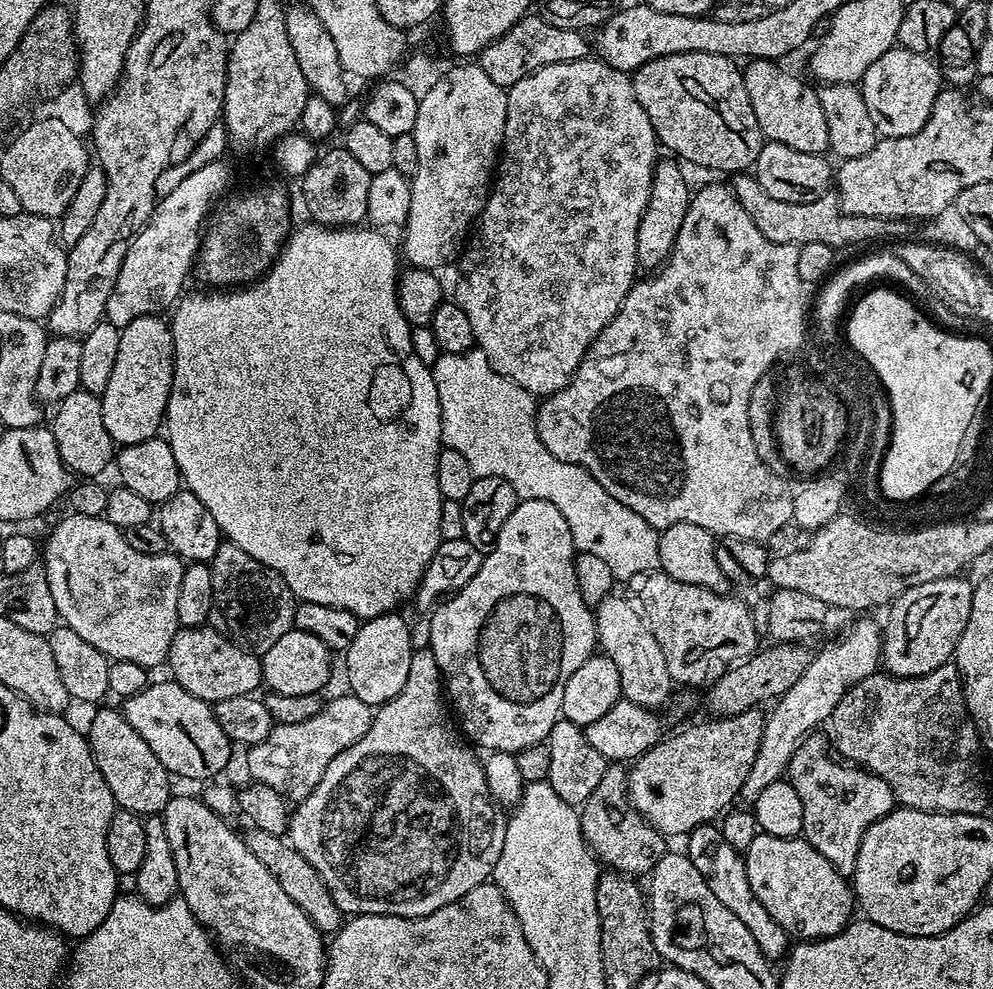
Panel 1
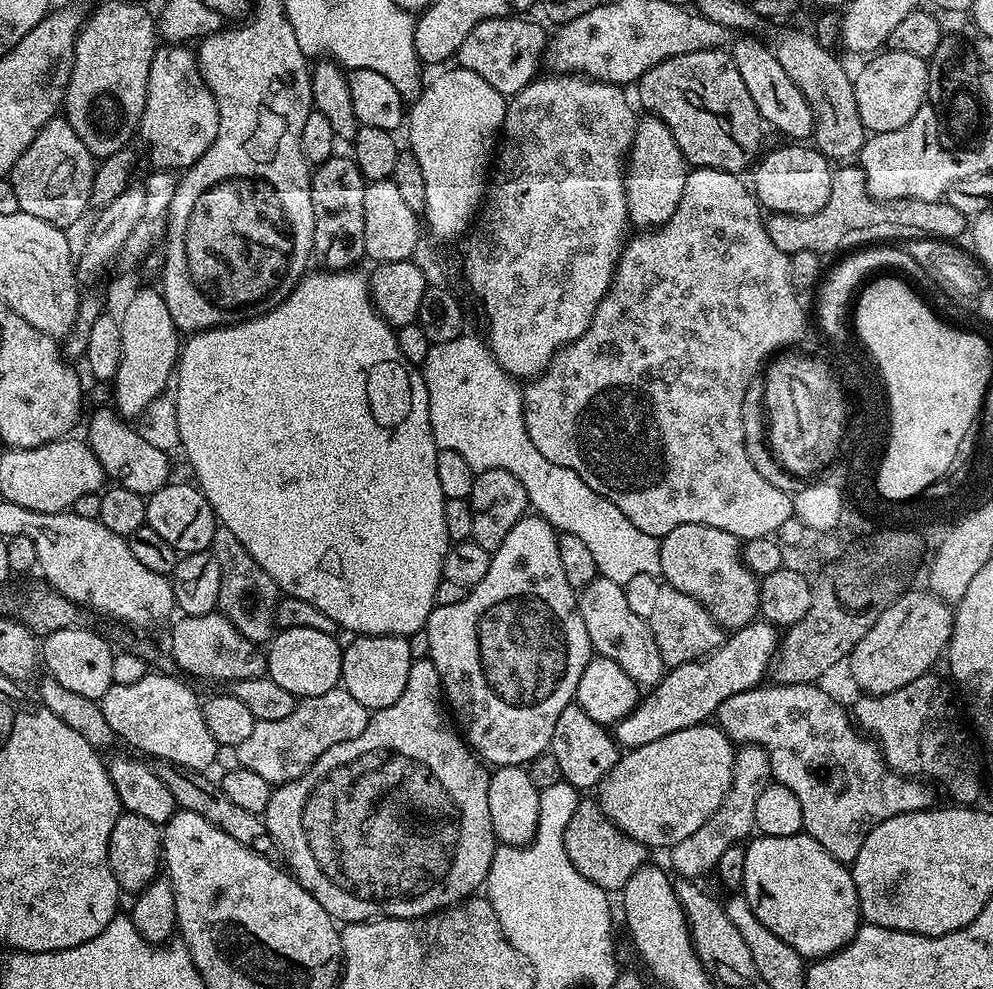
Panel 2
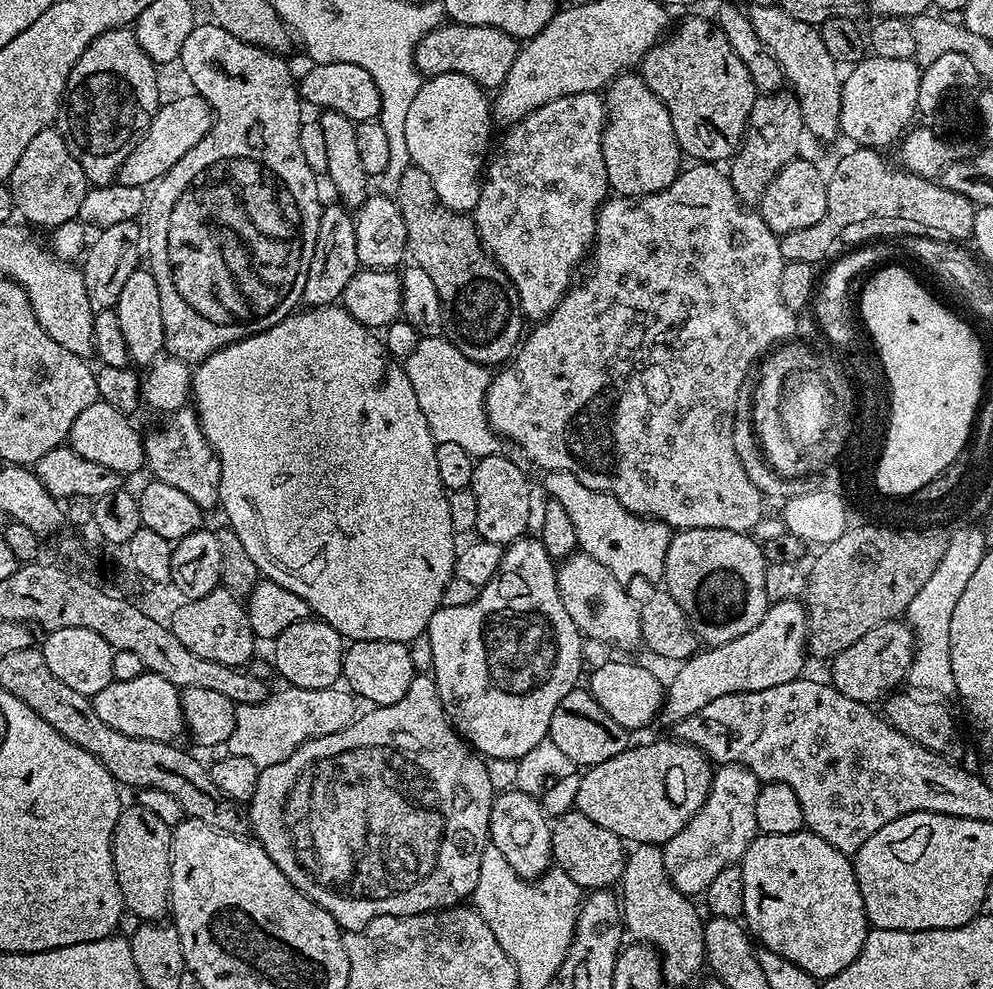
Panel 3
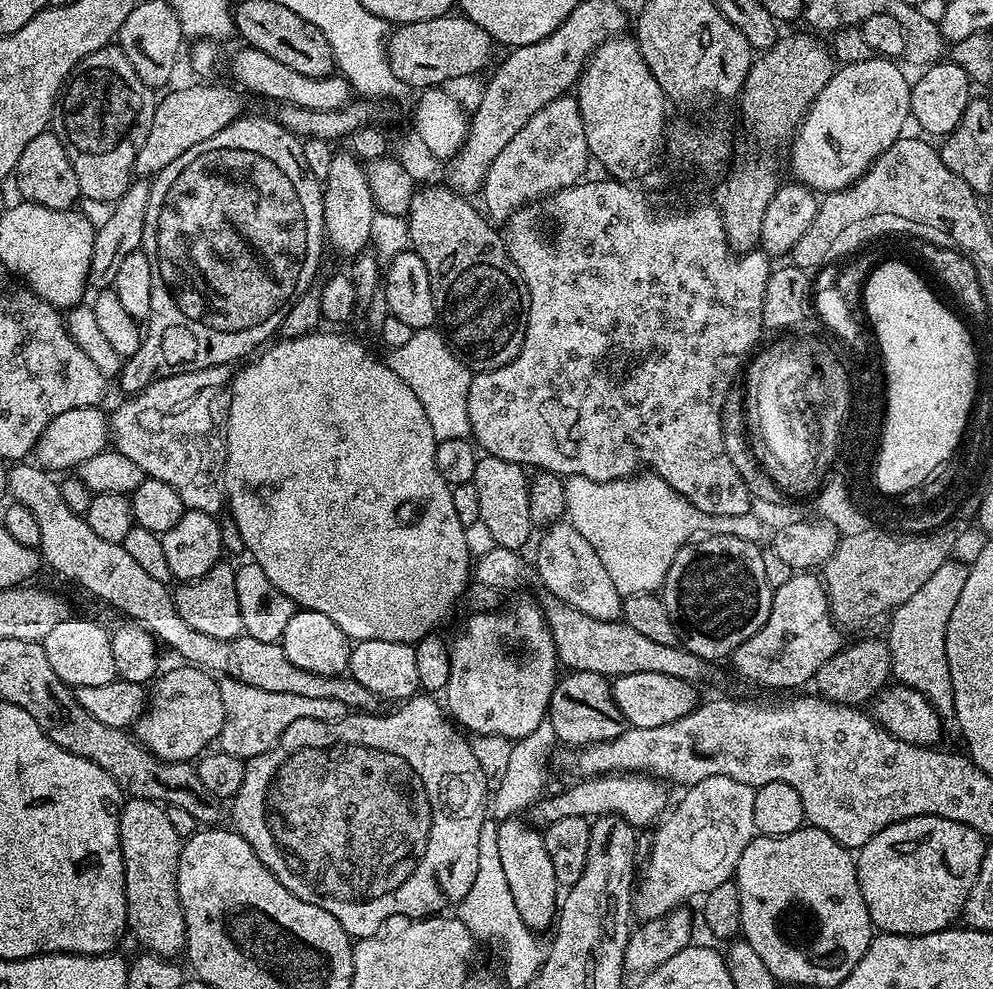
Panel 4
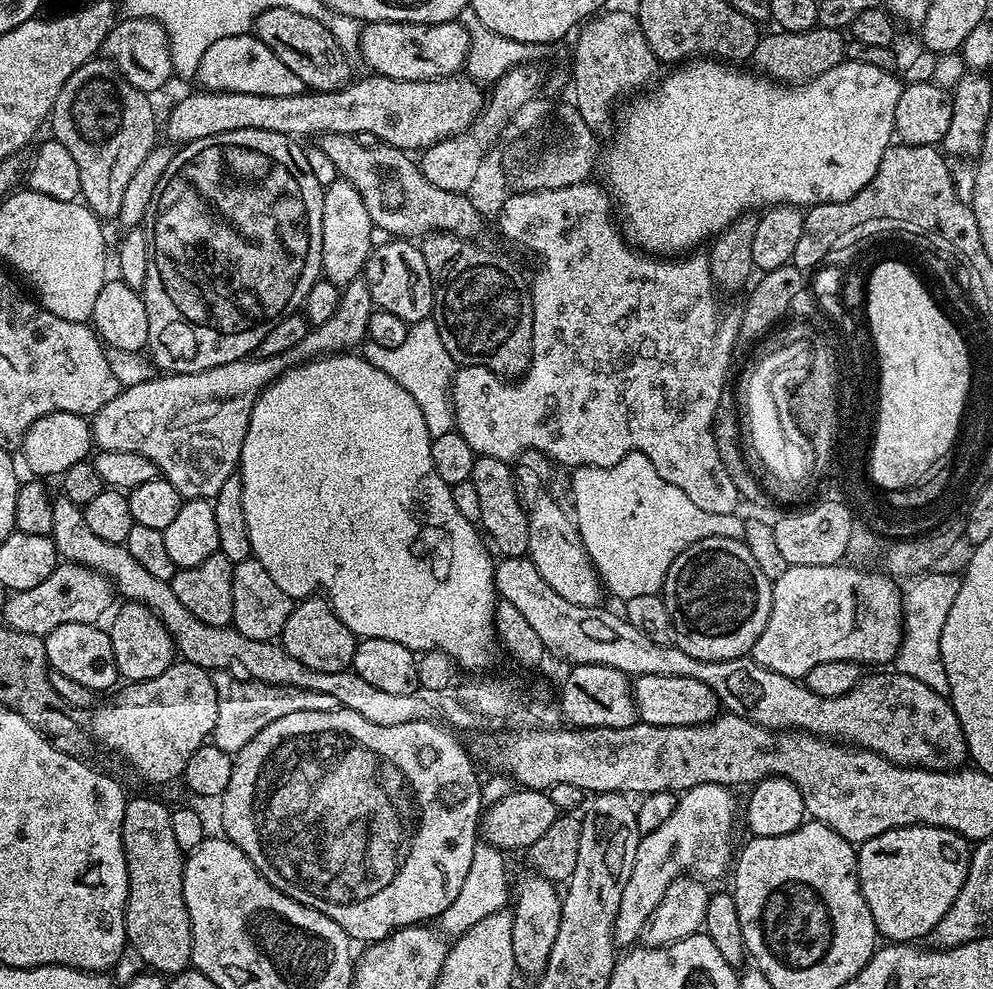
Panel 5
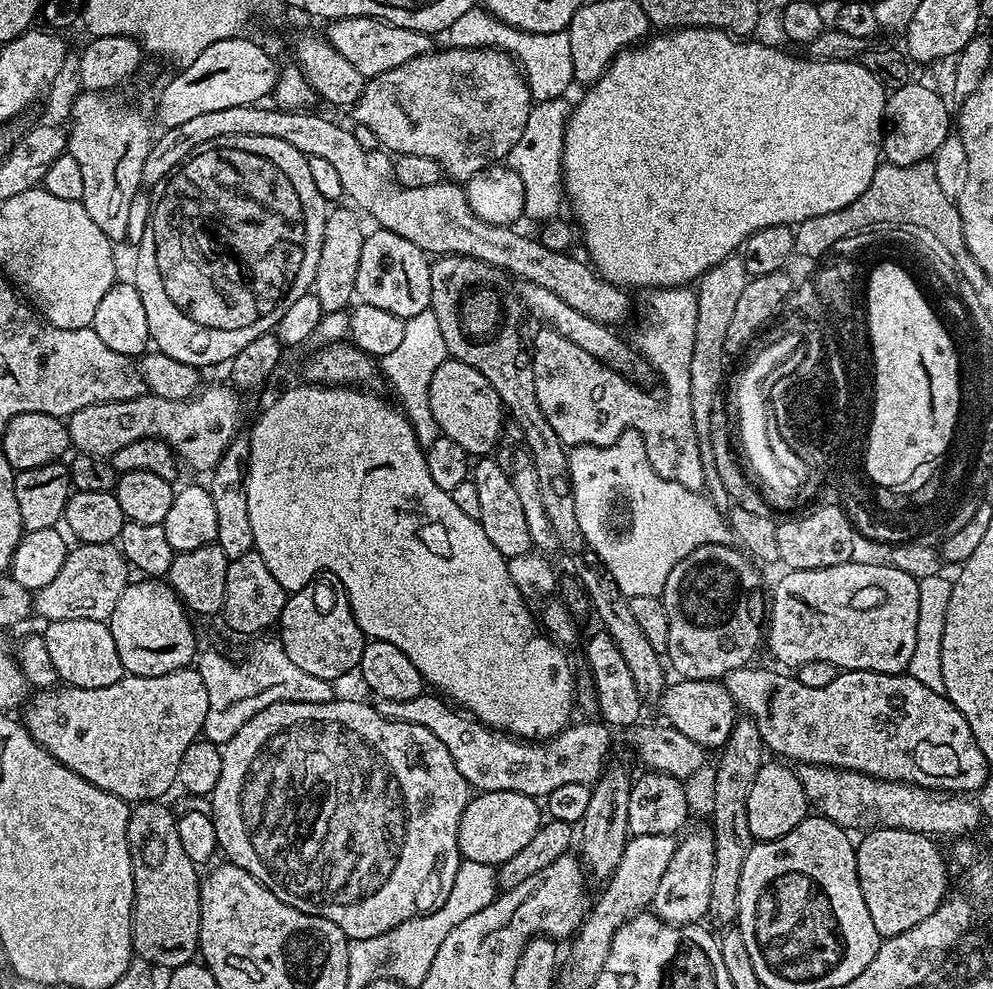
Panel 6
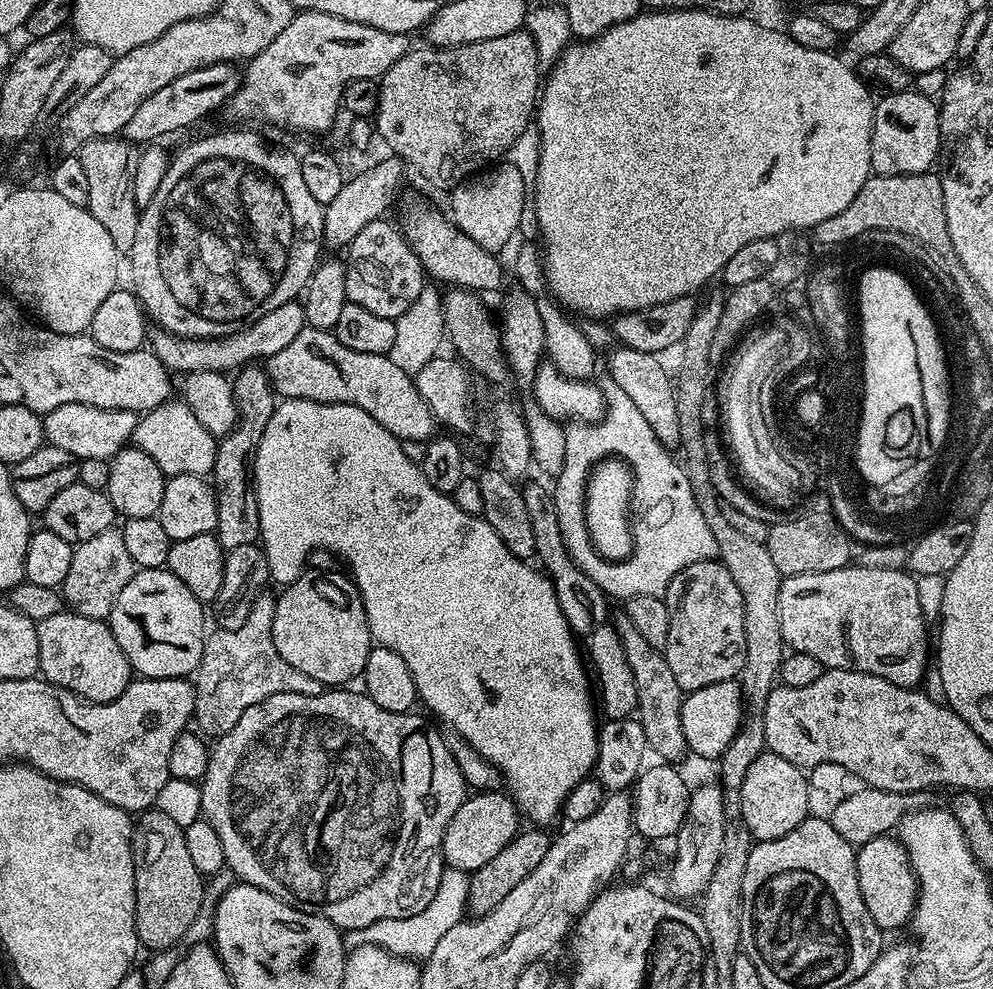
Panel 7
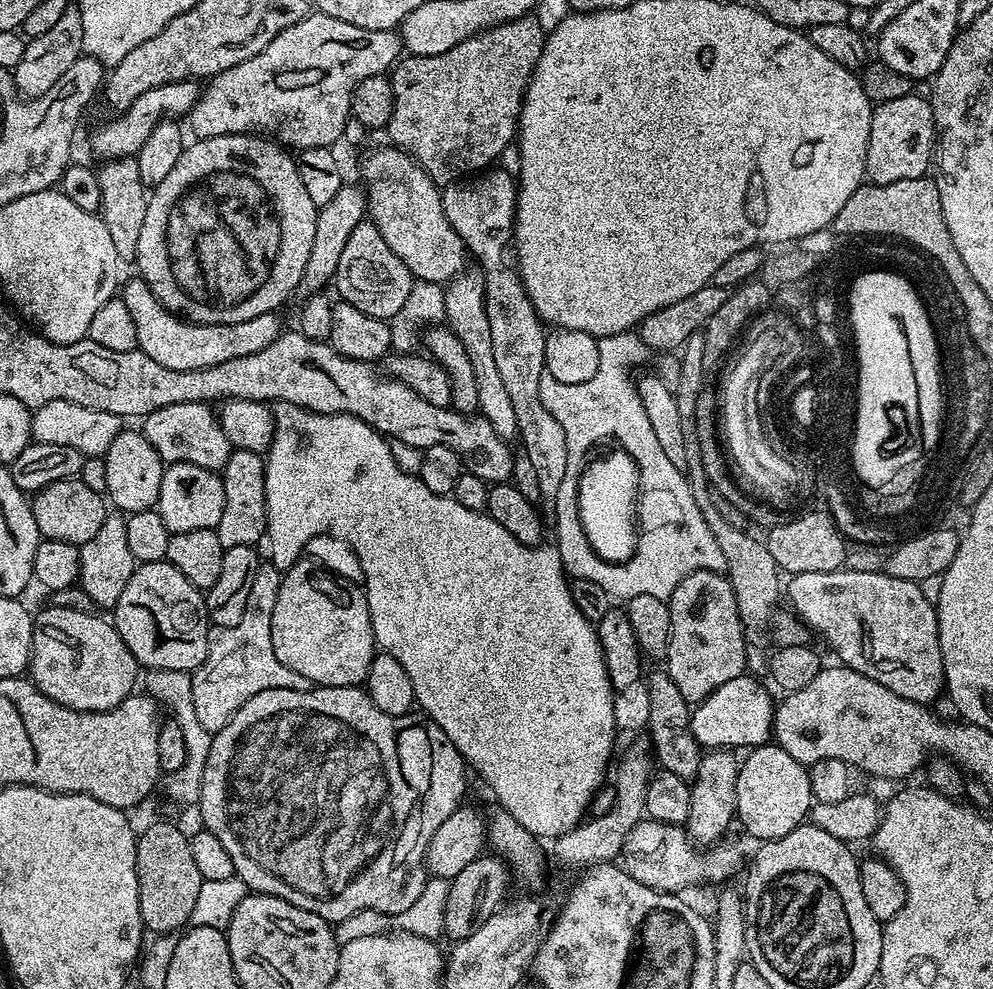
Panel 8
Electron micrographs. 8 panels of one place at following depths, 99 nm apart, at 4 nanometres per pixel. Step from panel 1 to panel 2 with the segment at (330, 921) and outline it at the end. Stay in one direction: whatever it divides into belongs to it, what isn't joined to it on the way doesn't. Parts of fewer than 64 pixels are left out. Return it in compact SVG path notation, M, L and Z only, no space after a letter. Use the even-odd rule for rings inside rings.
M163 762L157 763L155 769L158 778L166 782L170 794L174 794L177 805L183 811L202 814L202 818L206 818L212 824L218 825L223 832L230 834L234 842L242 842L242 846L246 846L251 852L257 852L259 856L271 857L277 851L276 844L264 824L263 815L250 810L241 810L235 802L230 802L230 798L226 798L226 794L220 789L219 783L215 779L211 780L208 774Z

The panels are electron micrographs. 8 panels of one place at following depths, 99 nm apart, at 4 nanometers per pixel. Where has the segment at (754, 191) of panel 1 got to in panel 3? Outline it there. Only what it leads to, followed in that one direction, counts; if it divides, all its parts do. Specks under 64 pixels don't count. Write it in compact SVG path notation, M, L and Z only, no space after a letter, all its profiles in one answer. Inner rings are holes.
M856 146L853 149L853 152L846 153L837 162L832 176L830 172L827 177L826 214L822 214L822 218L814 222L814 226L806 226L806 230L794 230L780 237L780 256L785 262L806 262L813 266L821 266L820 264L824 263L827 265L857 246L867 245L877 238L890 238L886 236L901 238L906 235L916 235L944 241L971 241L977 205L973 204L970 198L950 190L935 179L919 176L895 163L892 165L884 157L883 151L863 146Z

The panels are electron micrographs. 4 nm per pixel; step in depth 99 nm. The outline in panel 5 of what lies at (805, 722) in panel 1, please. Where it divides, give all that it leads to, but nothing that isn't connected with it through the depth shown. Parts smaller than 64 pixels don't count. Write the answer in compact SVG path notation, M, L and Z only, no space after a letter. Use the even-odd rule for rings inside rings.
M703 784L702 786L694 786L689 792L683 793L677 799L676 805L674 806L674 812L670 814L670 818L667 818L666 822L663 822L662 826L658 826L656 830L651 830L650 833L641 835L640 841L638 842L638 854L634 854L634 870L630 870L630 879L626 882L626 888L622 893L622 900L618 905L617 917L614 918L613 924L613 938L617 945L628 944L624 946L632 946L637 943L640 939L640 931L646 926L646 922L650 918L650 914L654 914L654 906L658 906L658 902L662 902L662 894L666 894L666 890L670 890L670 884L675 880L687 877L691 874L693 877L699 878L705 882L713 882L724 871L729 871L730 865L734 860L734 848L732 852L732 827L736 824L736 800L731 796L729 789L723 784Z

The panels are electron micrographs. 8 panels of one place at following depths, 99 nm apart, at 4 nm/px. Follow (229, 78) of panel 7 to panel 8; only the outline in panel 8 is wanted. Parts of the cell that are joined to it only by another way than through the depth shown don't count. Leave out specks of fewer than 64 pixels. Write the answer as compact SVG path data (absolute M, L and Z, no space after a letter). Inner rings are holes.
M179 80L170 82L166 86L158 86L154 90L146 90L138 94L138 98L129 108L123 109L113 120L100 124L92 136L92 152L101 156L101 161L121 160L124 156L135 156L142 150L142 142L158 122L165 118L184 118L188 111L195 106L196 100L202 91L196 80Z

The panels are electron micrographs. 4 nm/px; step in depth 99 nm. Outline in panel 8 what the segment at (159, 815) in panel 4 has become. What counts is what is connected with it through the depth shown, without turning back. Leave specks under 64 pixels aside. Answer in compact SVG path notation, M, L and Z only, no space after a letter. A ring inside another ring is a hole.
M160 820L149 826L145 832L141 831L136 837L136 873L138 874L138 910L140 922L152 934L176 932L180 920L188 922L191 910L198 897L198 890L204 883L202 874L198 874L198 866L194 863L194 854L190 851L190 836L183 832L176 824L167 824Z

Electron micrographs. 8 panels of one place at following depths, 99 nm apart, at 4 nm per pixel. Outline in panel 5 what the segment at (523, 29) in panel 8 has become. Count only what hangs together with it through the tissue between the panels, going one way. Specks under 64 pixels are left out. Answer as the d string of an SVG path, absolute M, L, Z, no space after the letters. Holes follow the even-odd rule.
M368 74L365 80L349 83L337 92L305 90L281 96L195 90L169 110L168 121L165 124L163 121L162 128L168 131L167 139L176 146L230 130L270 130L293 138L319 138L331 132L356 137L359 132L365 132L378 134L380 142L392 148L423 150L471 128L484 111L486 92L483 90L464 74L443 76L440 80L399 80Z

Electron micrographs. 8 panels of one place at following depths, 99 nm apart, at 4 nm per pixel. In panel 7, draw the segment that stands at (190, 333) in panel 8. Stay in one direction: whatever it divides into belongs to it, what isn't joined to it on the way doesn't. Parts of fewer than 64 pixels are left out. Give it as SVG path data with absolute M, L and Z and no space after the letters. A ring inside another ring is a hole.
M295 299L270 310L270 314L252 321L251 324L228 336L193 338L173 336L172 333L163 330L153 331L150 336L150 351L176 374L190 372L228 374L233 370L251 365L253 362L267 361L268 357L278 354L278 350L290 346L290 342L294 342L294 338L298 338L298 334L305 326L304 305L299 299Z

